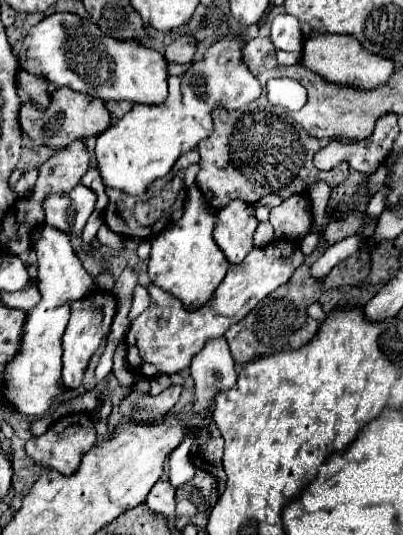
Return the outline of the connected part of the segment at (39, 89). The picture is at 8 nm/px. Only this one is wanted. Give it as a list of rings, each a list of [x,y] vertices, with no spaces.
[[[20,70],[18,74],[18,84],[20,88],[30,96],[32,104],[44,110],[50,104],[50,92],[48,92],[48,80],[44,76],[34,76],[26,70]]]

